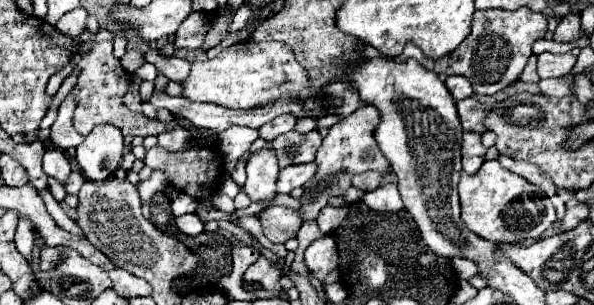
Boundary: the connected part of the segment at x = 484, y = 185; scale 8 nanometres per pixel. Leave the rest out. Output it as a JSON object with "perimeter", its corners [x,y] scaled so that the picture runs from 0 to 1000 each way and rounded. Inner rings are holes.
{"perimeter":[[[815,528],[801,574],[785,574],[778,561],[771,633],[781,738],[828,797],[906,784],[936,725],[936,692],[926,646],[875,574],[845,554],[838,528]]]}

